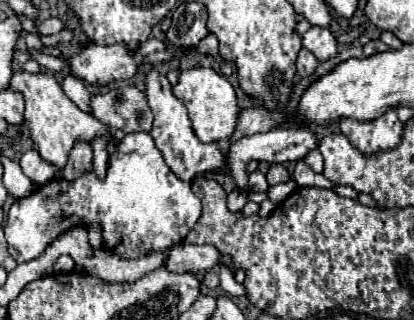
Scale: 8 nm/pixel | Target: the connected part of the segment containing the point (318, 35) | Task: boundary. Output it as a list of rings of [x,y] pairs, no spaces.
[[[311,27],[307,33],[303,33],[303,47],[309,49],[317,61],[329,61],[337,55],[335,37],[329,29],[323,27]]]

